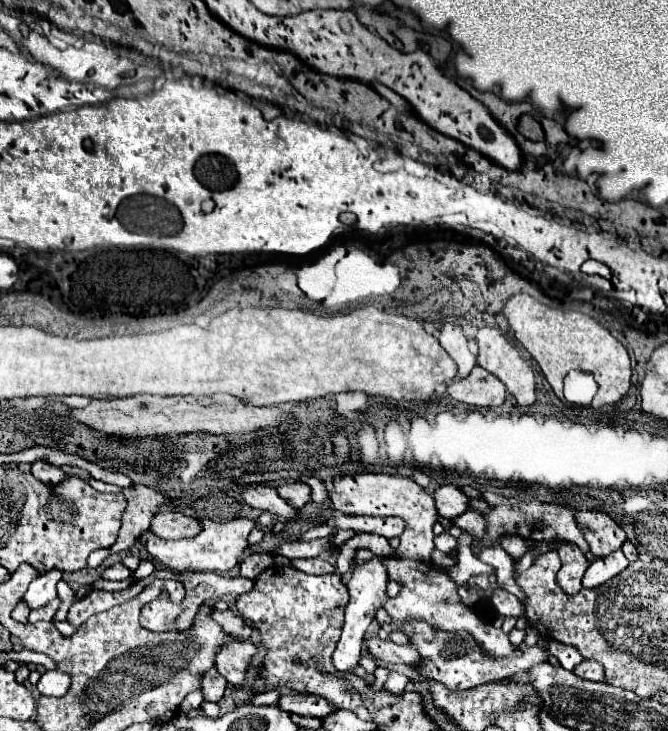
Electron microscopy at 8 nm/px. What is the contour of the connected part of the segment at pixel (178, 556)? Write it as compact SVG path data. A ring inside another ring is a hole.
M236 518L236 520L226 520L226 522L214 522L214 520L202 520L204 530L186 540L162 540L154 534L142 536L140 540L146 544L148 552L162 560L168 568L176 572L186 572L186 570L196 570L196 572L222 572L222 570L232 570L238 560L242 558L244 550L248 548L248 534L254 528L254 520L248 518Z

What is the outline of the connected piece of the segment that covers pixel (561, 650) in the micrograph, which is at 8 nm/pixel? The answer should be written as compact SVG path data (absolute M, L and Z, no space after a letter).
M554 640L550 641L549 650L558 659L561 666L569 671L572 671L576 665L584 660L576 648Z

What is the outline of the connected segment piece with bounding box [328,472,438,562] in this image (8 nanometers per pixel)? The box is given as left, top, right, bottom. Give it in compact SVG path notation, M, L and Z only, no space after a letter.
M364 472L364 474L352 474L352 476L334 476L332 488L328 490L328 494L330 494L330 502L332 502L334 510L338 510L342 514L400 516L406 522L406 530L402 534L400 548L396 550L396 556L412 558L412 560L420 560L420 562L430 562L430 554L432 554L432 548L434 548L432 526L436 524L438 512L436 512L436 506L434 506L434 498L422 486L418 486L412 478L402 476L402 474L384 474L384 472Z

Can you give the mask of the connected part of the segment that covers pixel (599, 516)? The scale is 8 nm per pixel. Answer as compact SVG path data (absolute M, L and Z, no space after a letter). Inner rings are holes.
M578 510L576 522L596 558L618 550L626 540L624 530L618 524L614 524L606 512Z

